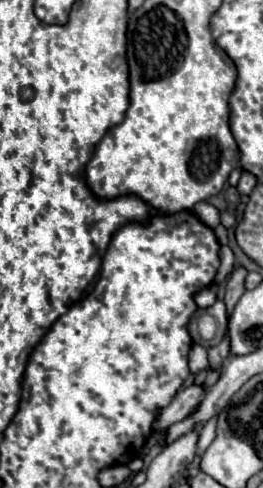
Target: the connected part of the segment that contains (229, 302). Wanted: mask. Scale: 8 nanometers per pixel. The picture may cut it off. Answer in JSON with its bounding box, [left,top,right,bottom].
[223,267,247,317]

